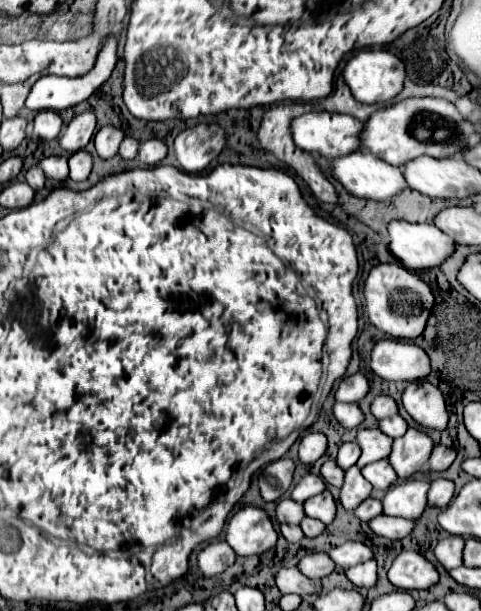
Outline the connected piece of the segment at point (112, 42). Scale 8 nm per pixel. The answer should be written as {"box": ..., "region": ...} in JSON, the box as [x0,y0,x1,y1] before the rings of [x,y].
{"box":[25,36,117,112],"region":[[[107,36],[107,38],[103,40],[103,44],[101,44],[101,50],[99,50],[99,54],[97,54],[95,66],[93,66],[85,76],[79,76],[79,78],[41,76],[41,78],[35,82],[35,86],[33,86],[33,90],[31,90],[31,94],[29,94],[29,98],[27,98],[27,102],[25,102],[25,106],[27,106],[29,110],[35,110],[35,112],[41,112],[41,110],[55,110],[55,112],[59,112],[59,110],[71,108],[71,106],[75,106],[75,104],[87,100],[87,98],[111,76],[115,64],[117,64],[117,38],[115,38],[115,36]]]}

